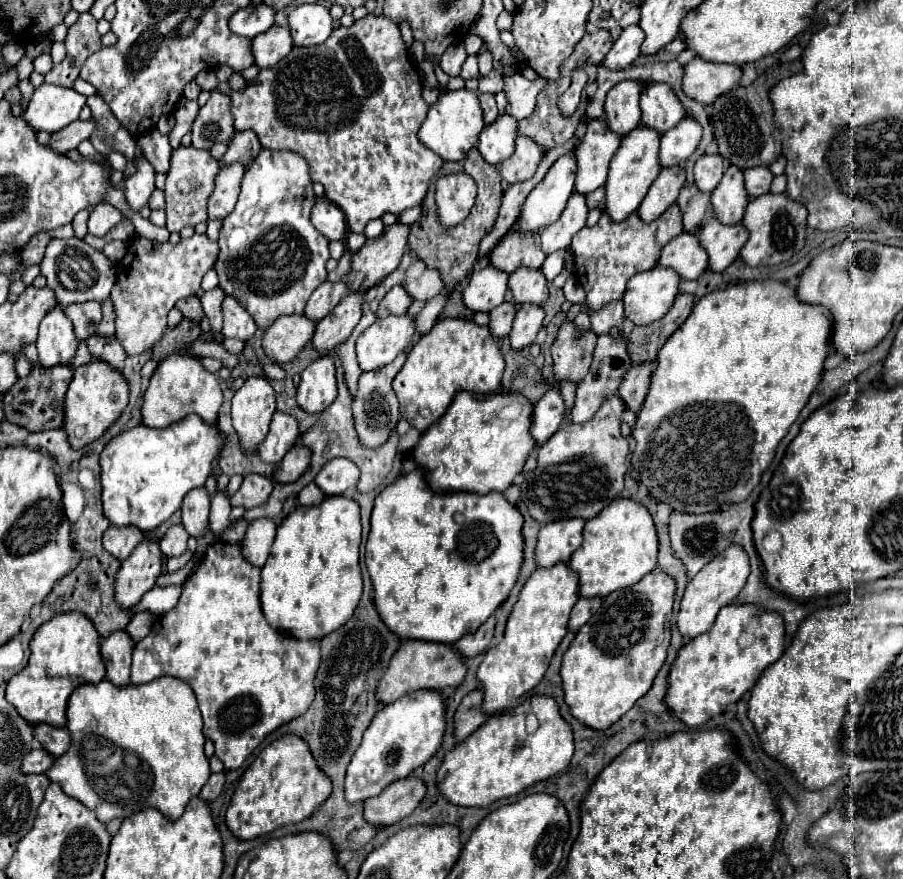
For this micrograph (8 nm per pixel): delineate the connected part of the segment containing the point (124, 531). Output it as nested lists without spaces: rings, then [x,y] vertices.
[[[110,526],[104,532],[104,548],[122,562],[122,560],[126,560],[132,554],[132,550],[136,548],[136,544],[142,538],[144,538],[144,534],[138,528],[132,528],[132,526],[124,526],[124,528]]]

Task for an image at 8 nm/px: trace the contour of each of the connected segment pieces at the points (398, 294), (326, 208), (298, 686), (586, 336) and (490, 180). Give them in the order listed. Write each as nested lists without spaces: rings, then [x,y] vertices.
[[[398,284],[384,296],[376,314],[378,314],[378,318],[386,318],[386,316],[392,316],[392,314],[402,316],[402,314],[408,312],[410,304],[412,304],[412,296],[408,296],[408,292],[404,292],[402,284]]]
[[[320,198],[312,208],[312,224],[328,240],[344,240],[348,234],[344,212],[326,198]]]
[[[216,540],[214,544],[210,544],[198,564],[198,570],[182,584],[182,596],[176,604],[174,610],[170,610],[168,614],[160,616],[150,634],[146,638],[142,638],[140,642],[136,642],[134,646],[134,658],[132,658],[132,684],[146,684],[154,678],[160,678],[160,676],[174,676],[174,678],[180,678],[184,680],[186,684],[192,686],[192,690],[196,692],[196,698],[198,698],[198,706],[200,706],[200,712],[202,712],[202,718],[204,718],[204,736],[206,738],[212,738],[214,746],[216,746],[216,756],[222,760],[224,768],[226,770],[236,770],[244,764],[244,760],[252,754],[252,750],[264,740],[266,734],[270,734],[272,730],[276,730],[278,726],[290,722],[292,718],[298,718],[300,714],[304,714],[308,710],[308,706],[312,704],[314,700],[314,694],[316,694],[316,688],[314,688],[314,678],[316,678],[316,672],[320,668],[320,642],[318,640],[298,640],[298,638],[292,638],[288,636],[286,632],[282,630],[276,630],[268,624],[268,620],[264,618],[262,614],[262,606],[260,606],[260,580],[262,580],[262,568],[250,564],[246,558],[244,558],[244,552],[242,552],[242,544],[236,542],[236,544],[230,544],[230,542],[222,542],[222,540]]]
[[[566,320],[552,344],[554,374],[558,380],[582,380],[592,364],[592,352],[596,346],[596,334],[592,330],[578,332],[576,324]]]
[[[472,148],[464,160],[460,162],[444,162],[440,174],[448,174],[448,172],[466,172],[472,174],[472,178],[478,184],[478,196],[476,196],[476,204],[472,208],[472,212],[468,214],[468,218],[460,224],[460,226],[452,226],[452,228],[444,228],[440,224],[440,220],[436,220],[436,178],[430,184],[428,196],[422,202],[422,218],[420,222],[412,224],[410,236],[408,236],[408,246],[410,250],[424,260],[424,264],[428,268],[436,268],[442,274],[444,284],[456,284],[460,282],[464,276],[468,276],[470,268],[474,266],[476,258],[478,258],[478,244],[480,240],[492,230],[496,216],[498,216],[498,208],[500,208],[500,200],[502,200],[502,186],[500,186],[500,172],[496,166],[488,164],[478,148]]]

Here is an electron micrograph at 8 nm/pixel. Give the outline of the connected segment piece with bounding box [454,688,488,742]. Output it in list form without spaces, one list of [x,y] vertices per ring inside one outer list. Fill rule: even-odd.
[[[480,688],[470,692],[458,706],[456,714],[454,714],[454,724],[456,724],[456,740],[464,740],[468,738],[476,728],[480,728],[484,724],[484,720],[488,716],[484,716],[484,712],[480,712],[480,700],[482,698],[482,692]]]

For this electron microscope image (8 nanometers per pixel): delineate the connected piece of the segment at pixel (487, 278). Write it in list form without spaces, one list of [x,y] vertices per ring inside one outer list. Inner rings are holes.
[[[488,264],[486,268],[480,268],[472,274],[468,288],[462,292],[462,298],[472,312],[490,312],[504,302],[506,290],[508,274]]]

